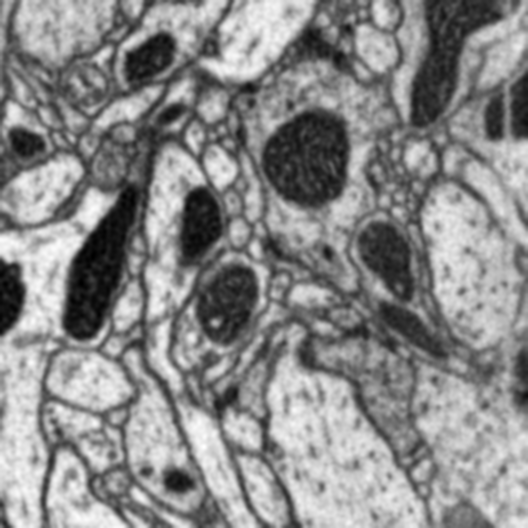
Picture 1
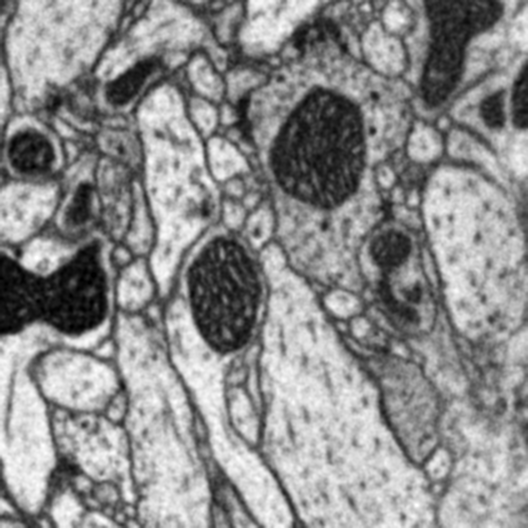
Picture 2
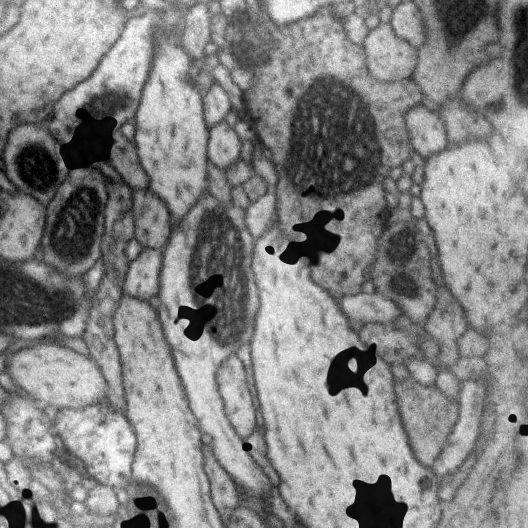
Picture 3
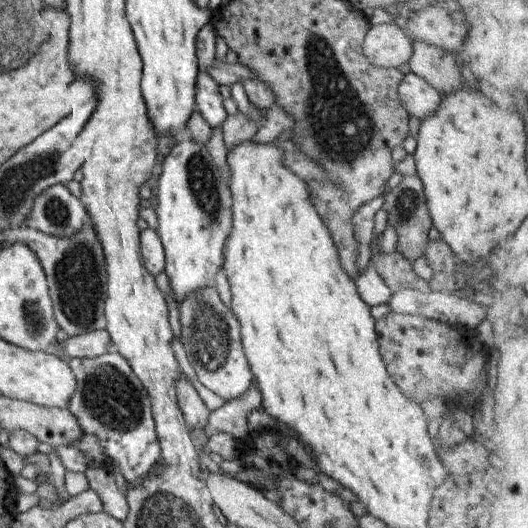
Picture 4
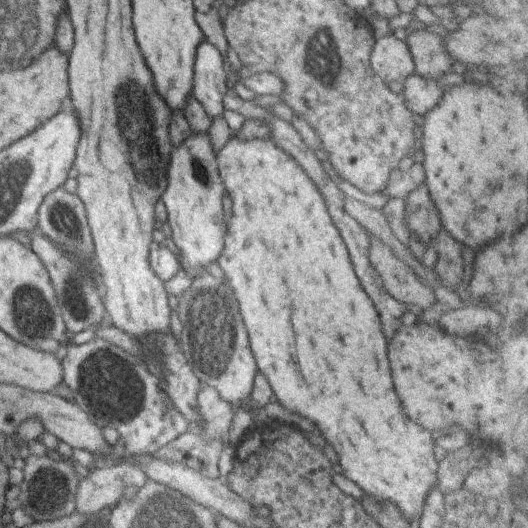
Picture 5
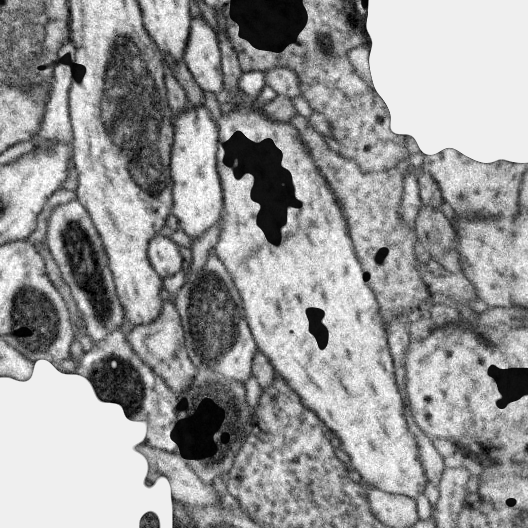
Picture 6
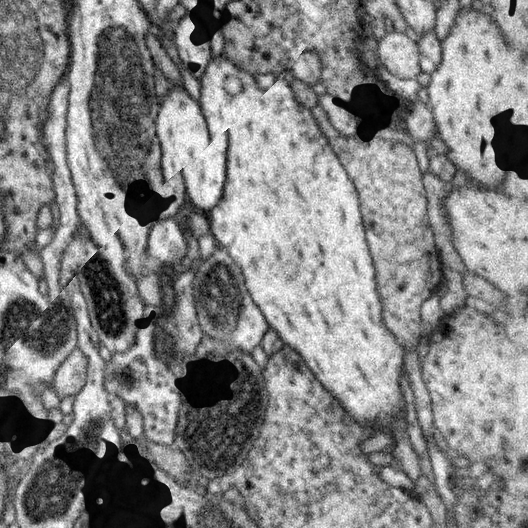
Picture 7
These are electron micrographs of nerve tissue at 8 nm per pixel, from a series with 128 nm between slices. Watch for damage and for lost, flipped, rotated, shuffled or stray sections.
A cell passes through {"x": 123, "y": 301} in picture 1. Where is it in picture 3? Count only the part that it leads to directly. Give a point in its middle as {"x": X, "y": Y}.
{"x": 141, "y": 282}

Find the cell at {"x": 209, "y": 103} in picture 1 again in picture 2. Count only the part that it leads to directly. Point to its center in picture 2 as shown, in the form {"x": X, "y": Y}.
{"x": 198, "y": 72}

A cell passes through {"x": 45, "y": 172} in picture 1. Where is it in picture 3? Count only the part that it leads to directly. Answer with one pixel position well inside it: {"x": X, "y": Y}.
{"x": 12, "y": 224}

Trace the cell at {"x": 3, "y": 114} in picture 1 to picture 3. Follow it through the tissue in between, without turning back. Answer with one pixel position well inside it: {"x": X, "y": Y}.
{"x": 35, "y": 163}

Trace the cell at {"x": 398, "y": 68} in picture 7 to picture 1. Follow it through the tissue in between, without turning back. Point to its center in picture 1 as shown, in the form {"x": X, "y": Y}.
{"x": 377, "y": 50}

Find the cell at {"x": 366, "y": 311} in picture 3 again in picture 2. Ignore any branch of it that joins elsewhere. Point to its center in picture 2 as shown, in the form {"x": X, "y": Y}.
{"x": 338, "y": 303}

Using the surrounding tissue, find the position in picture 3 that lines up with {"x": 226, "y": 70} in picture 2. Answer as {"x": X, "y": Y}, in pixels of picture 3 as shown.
{"x": 226, "y": 70}

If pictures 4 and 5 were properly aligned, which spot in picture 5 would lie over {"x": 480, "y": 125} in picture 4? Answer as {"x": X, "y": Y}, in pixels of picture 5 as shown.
{"x": 485, "y": 137}

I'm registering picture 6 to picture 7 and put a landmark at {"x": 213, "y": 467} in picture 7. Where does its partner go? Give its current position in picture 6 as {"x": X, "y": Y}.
{"x": 205, "y": 476}

